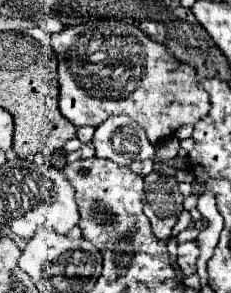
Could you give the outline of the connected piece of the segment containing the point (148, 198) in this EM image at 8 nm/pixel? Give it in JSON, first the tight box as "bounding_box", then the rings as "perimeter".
{"bounding_box":[144,171,182,241],"perimeter":[[[158,171],[144,177],[144,215],[160,241],[170,239],[172,227],[182,213],[182,199],[174,177]]]}

